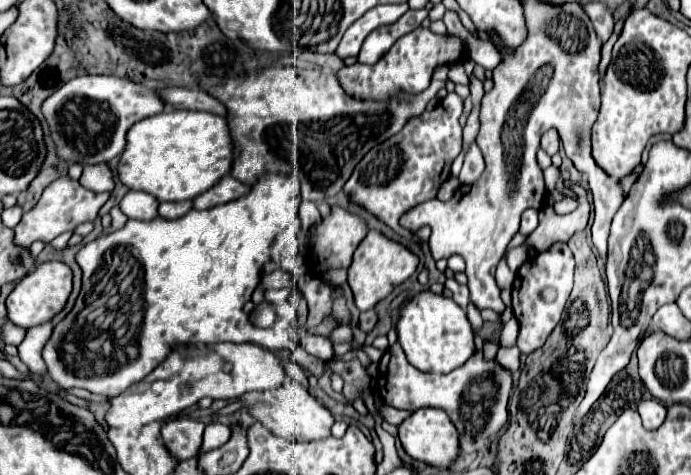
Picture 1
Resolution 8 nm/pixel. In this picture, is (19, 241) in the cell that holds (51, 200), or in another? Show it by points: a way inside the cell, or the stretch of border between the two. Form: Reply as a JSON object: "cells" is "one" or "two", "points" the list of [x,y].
{"cells":"one","points":[[47,223]]}

